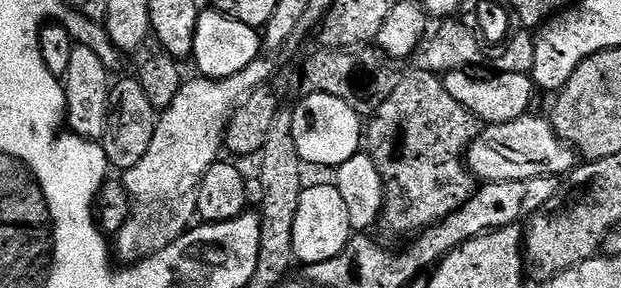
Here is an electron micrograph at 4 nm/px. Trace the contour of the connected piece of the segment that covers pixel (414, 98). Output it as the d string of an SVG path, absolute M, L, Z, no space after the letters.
M417 71L402 78L391 97L379 105L367 123L367 154L375 161L375 169L379 169L385 186L385 210L380 218L383 227L385 223L386 229L397 235L405 235L408 231L417 233L460 209L473 196L475 179L457 158L468 152L470 143L478 134L478 119L445 92L444 82L438 76L436 79L425 71Z

